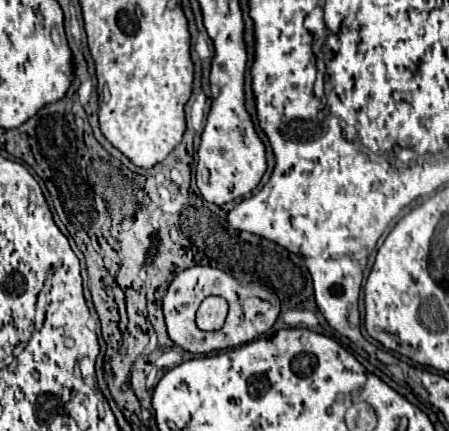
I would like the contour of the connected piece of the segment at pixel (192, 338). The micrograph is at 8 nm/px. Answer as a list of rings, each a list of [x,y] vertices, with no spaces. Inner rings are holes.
[[[194,266],[194,268],[180,272],[174,278],[174,282],[170,284],[170,288],[164,296],[164,316],[166,316],[168,336],[172,338],[174,344],[178,344],[180,348],[184,348],[192,354],[208,354],[214,350],[242,346],[246,342],[252,342],[266,330],[270,330],[274,326],[276,318],[280,316],[280,300],[270,288],[264,288],[260,284],[238,282],[236,278],[228,276],[226,272],[222,272],[218,268]],[[256,294],[264,294],[264,300],[258,298]],[[220,296],[224,296],[230,302],[230,312],[228,312],[228,302]],[[226,314],[228,314],[228,318],[226,318]],[[204,330],[218,330],[218,334],[216,334],[218,338],[210,338],[210,332],[204,332]]]

